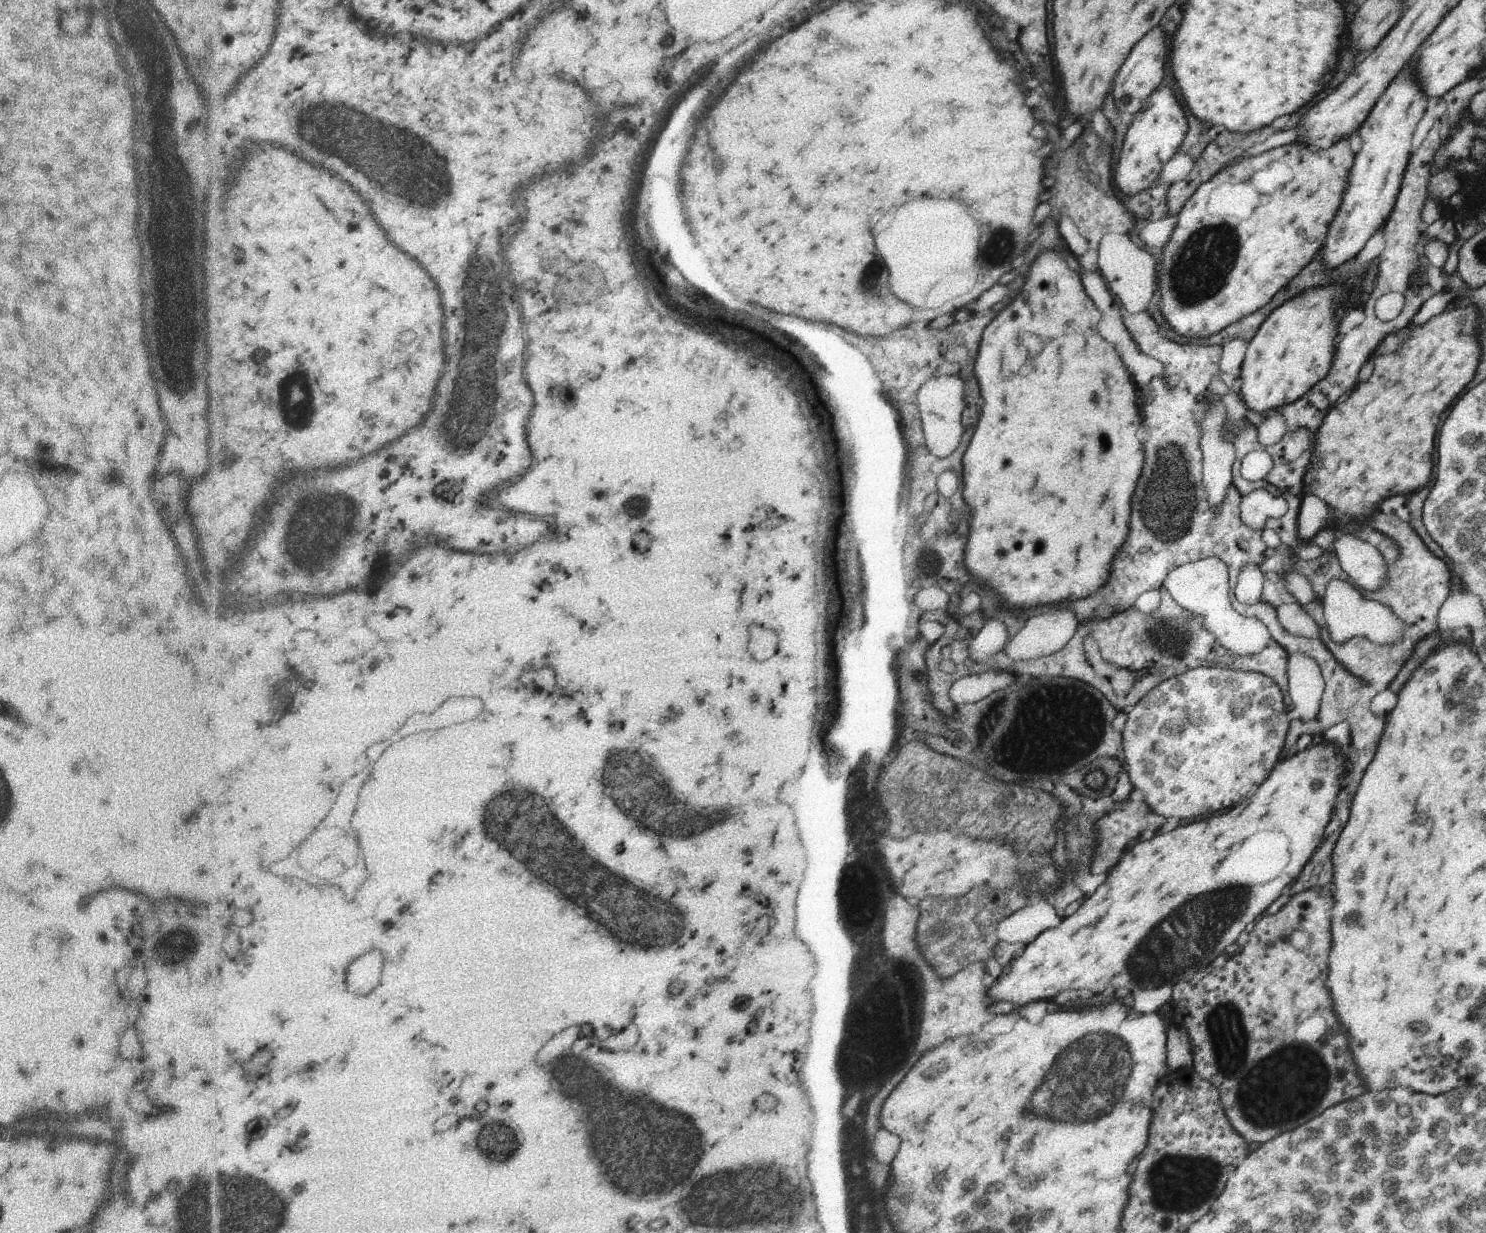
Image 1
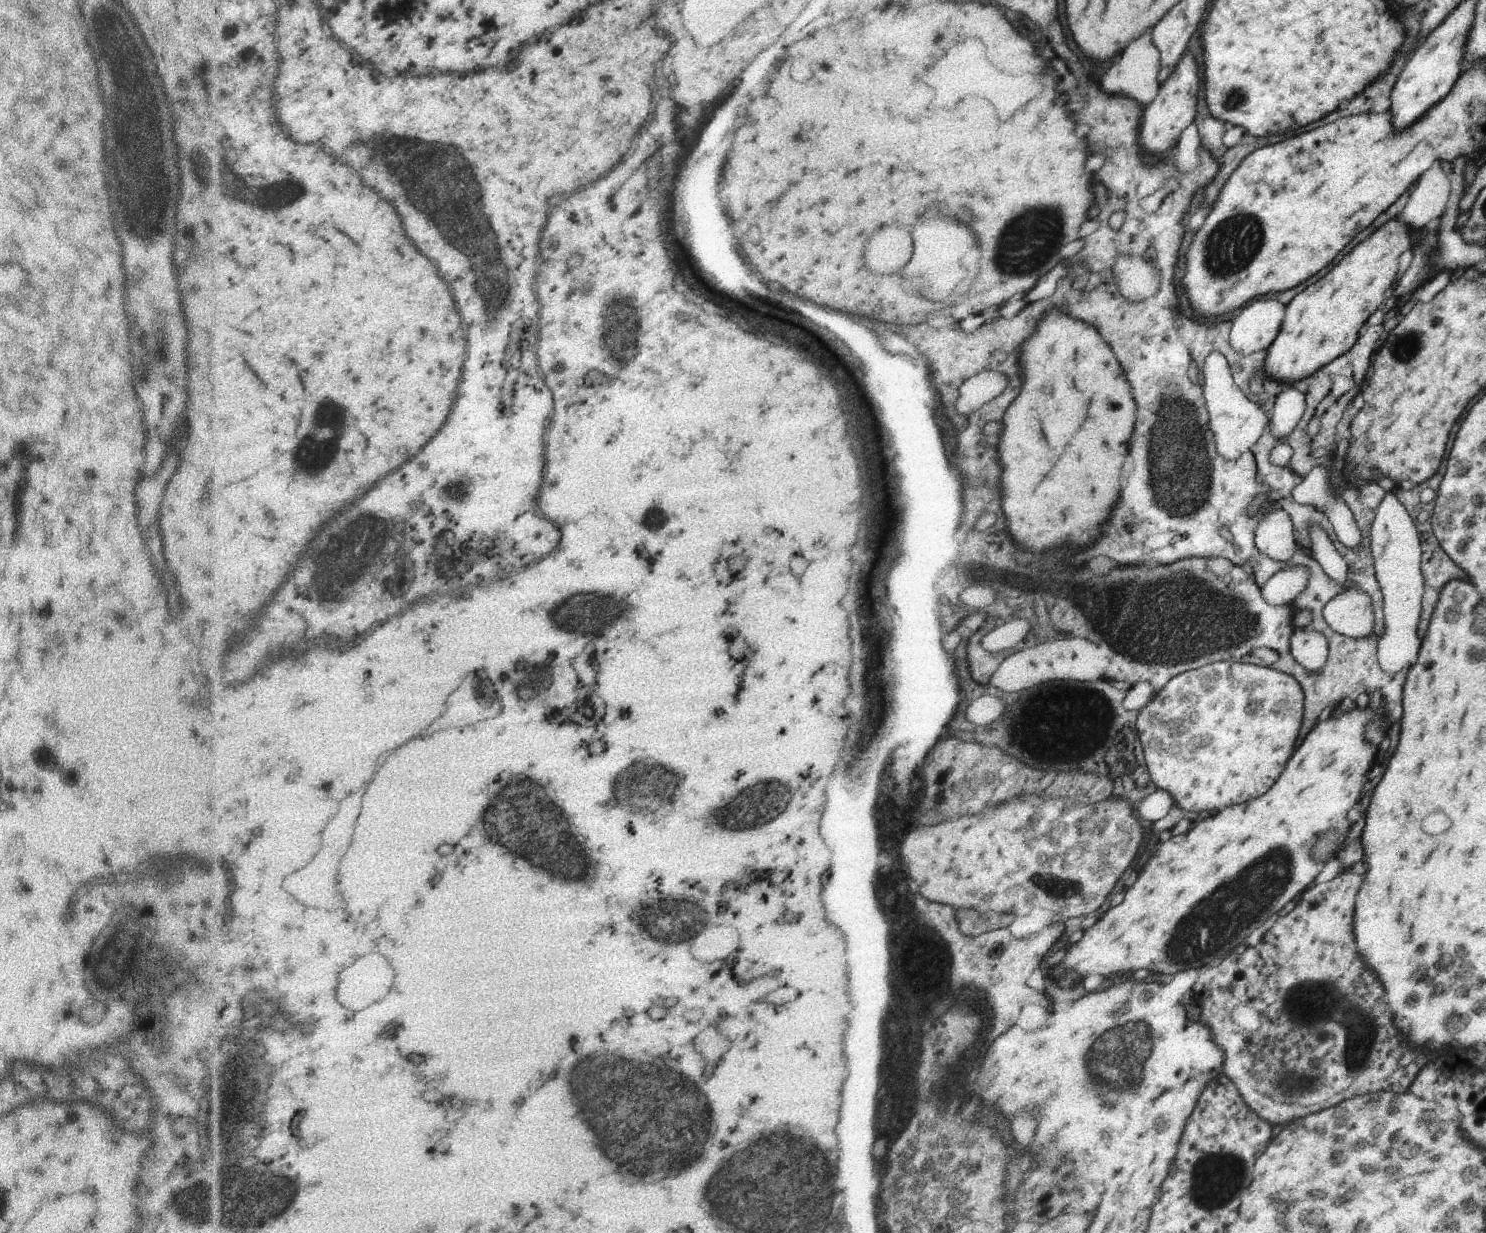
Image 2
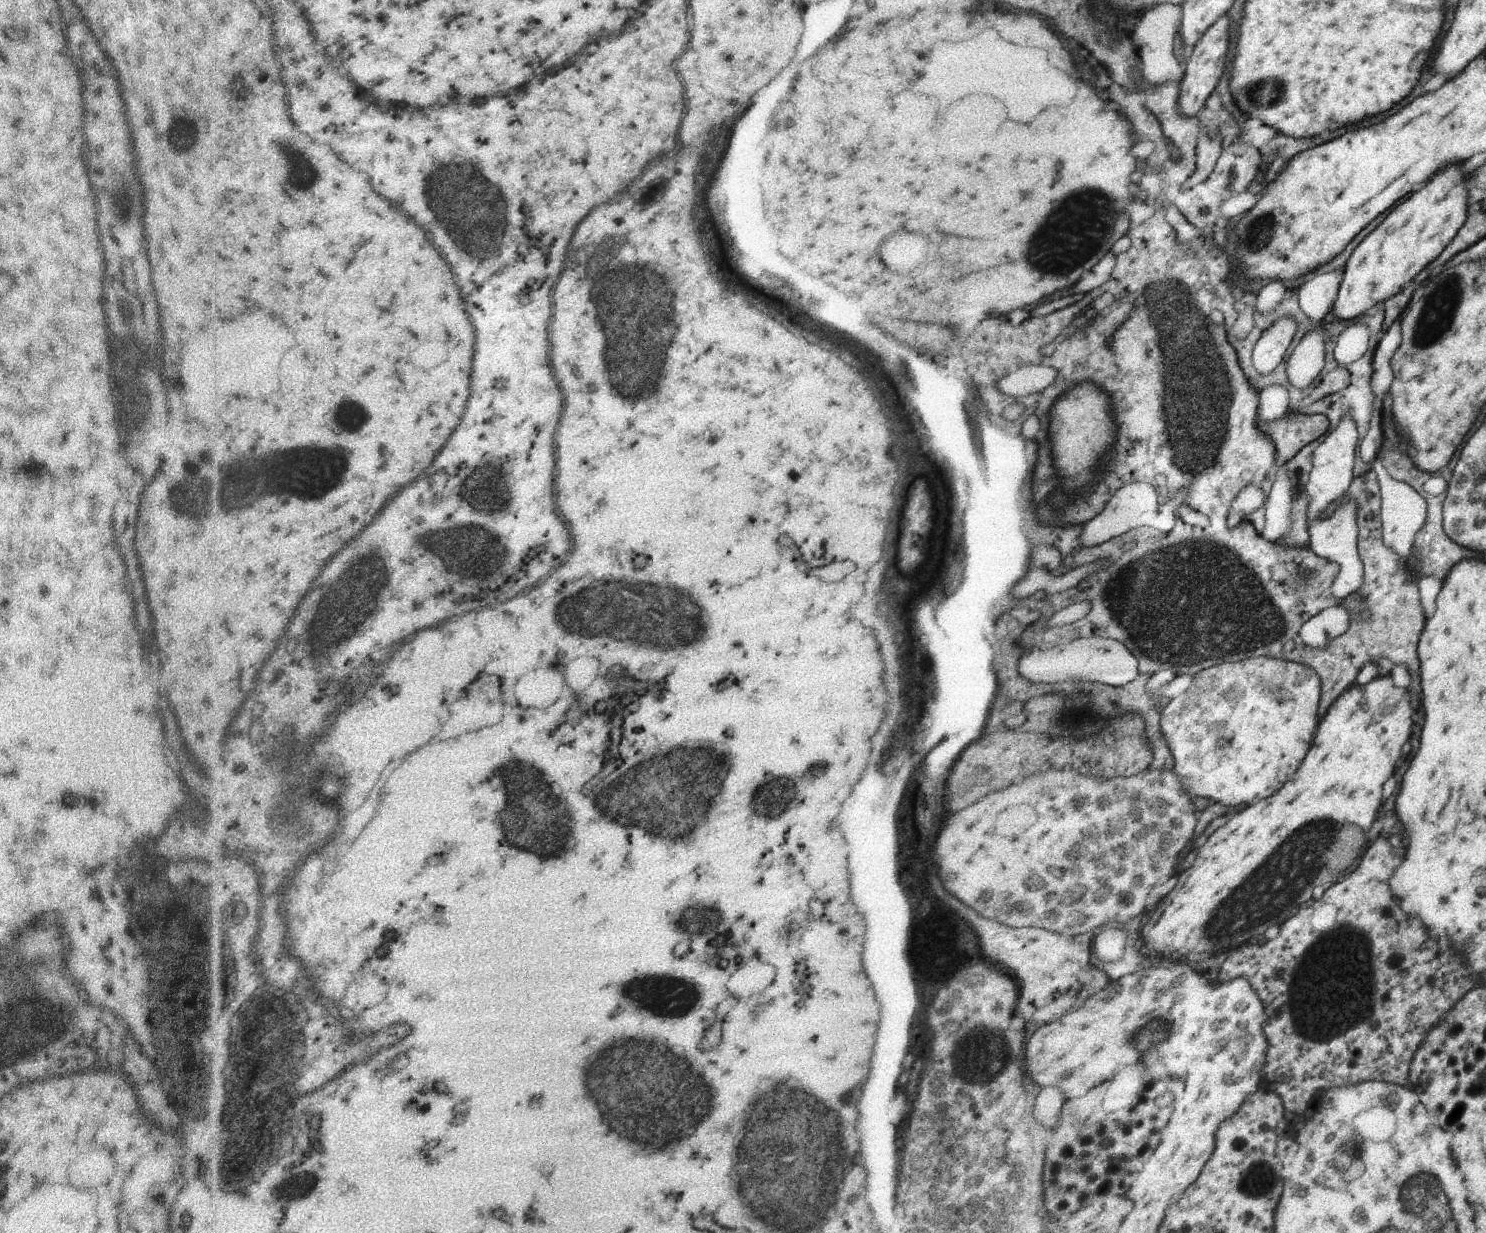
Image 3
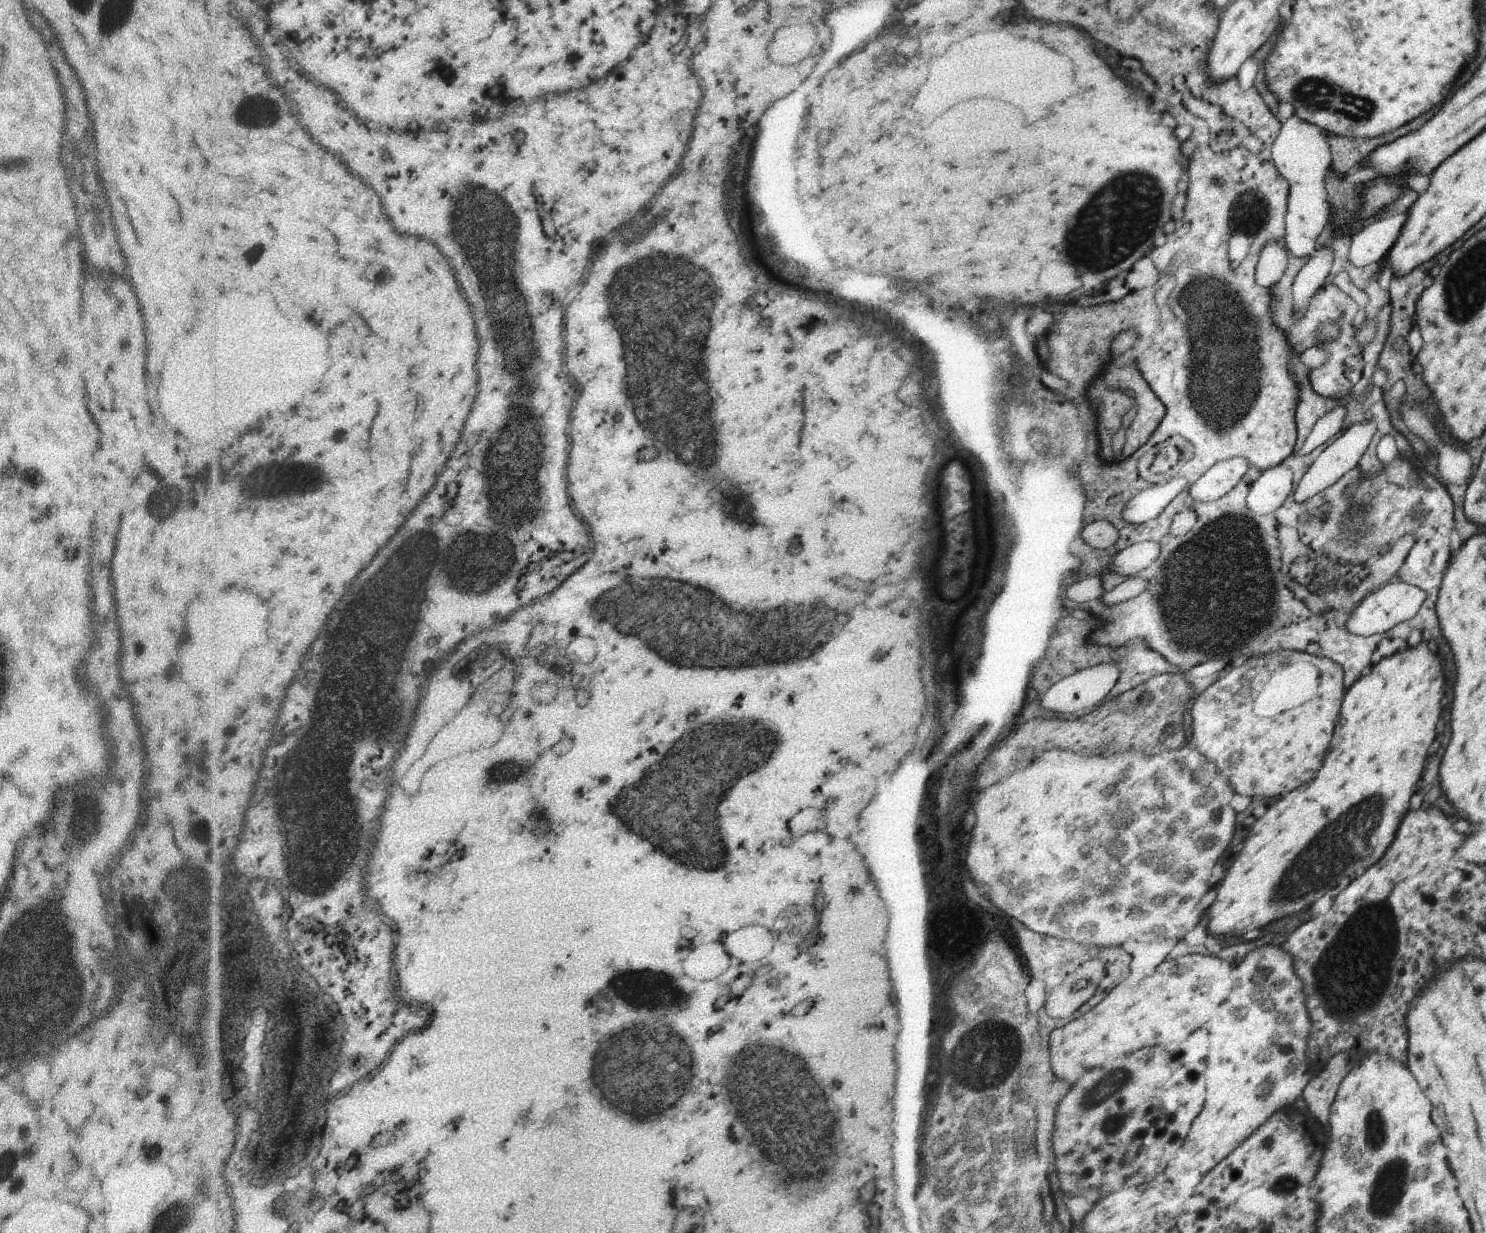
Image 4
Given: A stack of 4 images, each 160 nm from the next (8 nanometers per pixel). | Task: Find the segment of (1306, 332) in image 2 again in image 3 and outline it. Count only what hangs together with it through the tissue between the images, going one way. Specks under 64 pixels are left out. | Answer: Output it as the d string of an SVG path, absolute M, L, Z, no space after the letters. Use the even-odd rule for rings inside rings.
M1460 164L1440 170L1426 182L1424 188L1398 204L1386 220L1352 252L1331 309L1331 318L1350 323L1364 316L1374 304L1399 293L1452 242L1468 216L1468 174L1460 170Z

